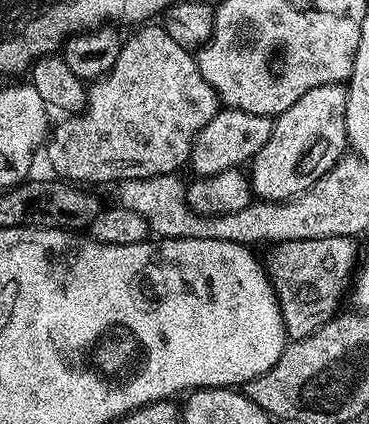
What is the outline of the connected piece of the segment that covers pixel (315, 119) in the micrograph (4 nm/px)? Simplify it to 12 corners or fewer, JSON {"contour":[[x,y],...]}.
{"contour":[[343,84],[273,120],[250,162],[259,200],[288,201],[349,148]]}

